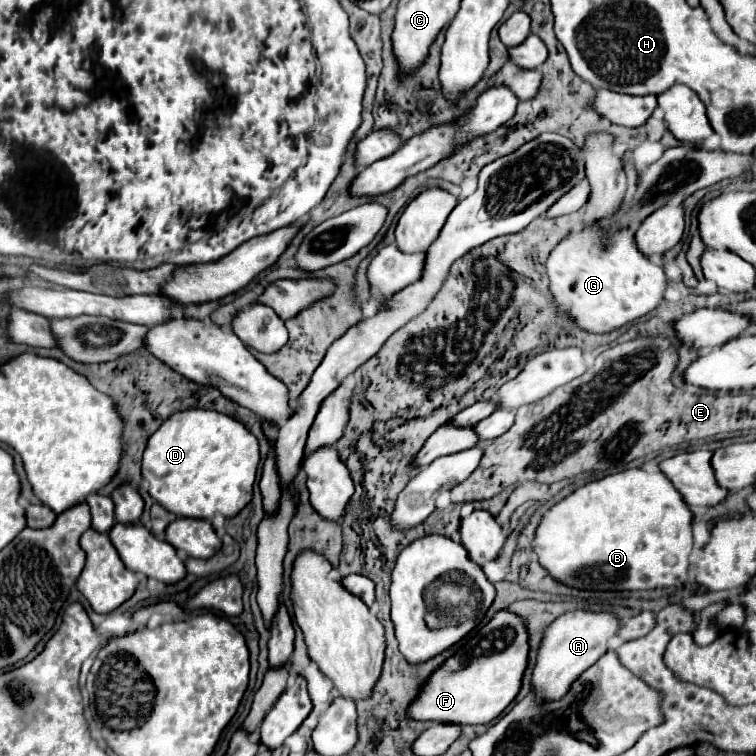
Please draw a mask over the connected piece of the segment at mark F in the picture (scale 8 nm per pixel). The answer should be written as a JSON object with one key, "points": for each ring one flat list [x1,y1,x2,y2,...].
{"points":[[500,610,480,628,476,638,466,640,454,656,450,656,422,686,420,696,410,706,414,720,486,724,494,720,518,696,524,670,528,666,530,634,528,626,516,612]]}

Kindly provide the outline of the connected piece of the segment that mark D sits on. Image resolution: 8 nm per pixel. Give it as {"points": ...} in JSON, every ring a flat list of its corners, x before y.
{"points":[[184,410,172,414,148,440,142,458,142,478,150,484,150,496,178,518,212,520,216,514,224,518,236,516,252,500,256,470,260,462,260,444,246,426,226,414,214,410]]}

